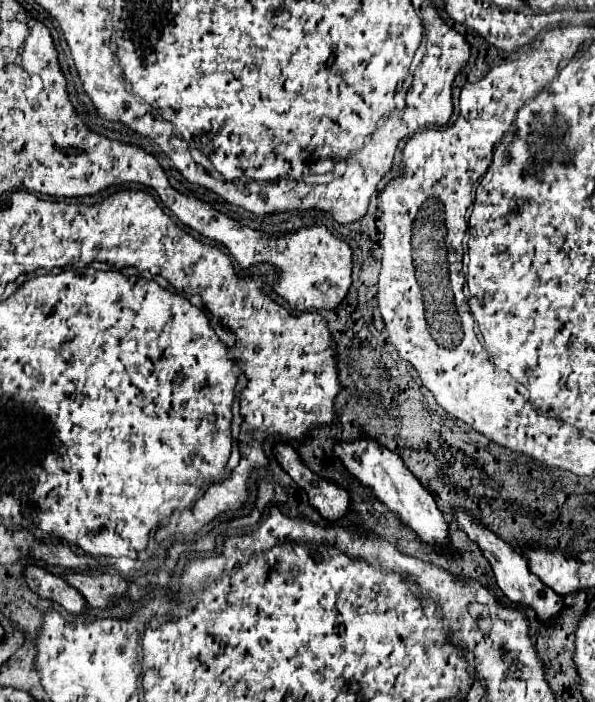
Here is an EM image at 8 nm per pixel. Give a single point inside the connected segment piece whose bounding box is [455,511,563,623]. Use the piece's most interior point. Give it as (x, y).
(514, 577)

